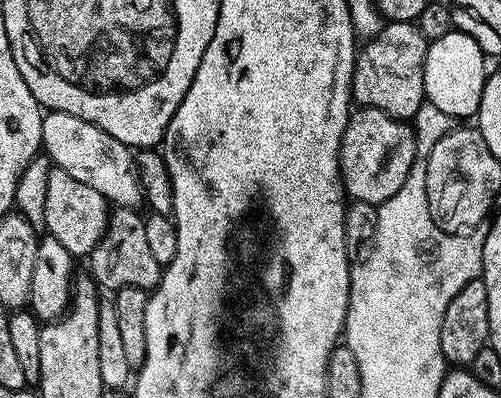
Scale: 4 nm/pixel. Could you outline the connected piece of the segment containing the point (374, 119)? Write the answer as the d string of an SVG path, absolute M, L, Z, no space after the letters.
M361 106L349 113L340 141L340 179L344 181L344 193L349 199L374 207L390 200L390 196L394 196L394 192L398 192L398 188L406 182L406 176L417 158L416 132L407 121L391 118L386 112L369 106Z

